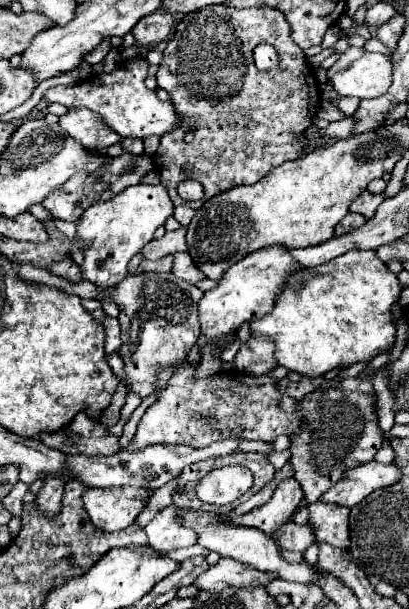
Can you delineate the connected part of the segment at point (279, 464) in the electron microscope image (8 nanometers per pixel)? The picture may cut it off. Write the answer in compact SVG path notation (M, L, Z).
M271 451L271 453L265 453L267 461L279 471L283 469L283 465L289 461L289 451L283 451L283 453L277 453L277 451Z

